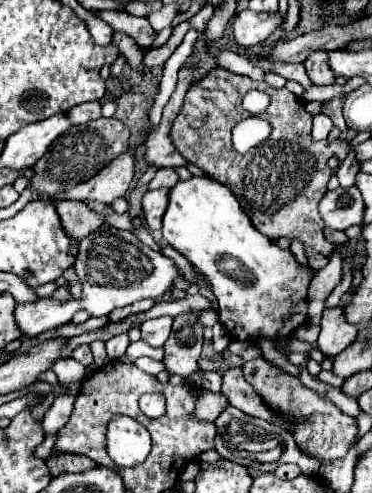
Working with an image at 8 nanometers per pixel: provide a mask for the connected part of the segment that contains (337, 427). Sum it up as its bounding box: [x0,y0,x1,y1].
[242,358,356,462]

